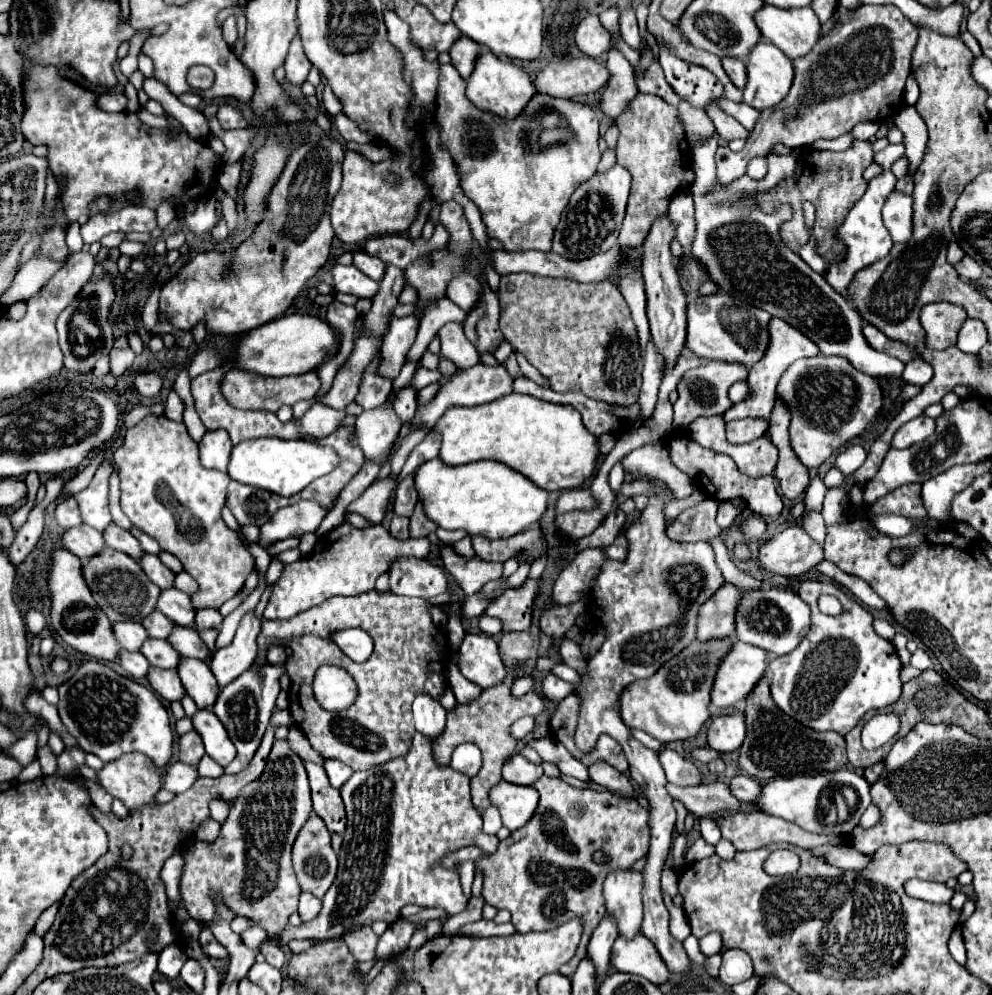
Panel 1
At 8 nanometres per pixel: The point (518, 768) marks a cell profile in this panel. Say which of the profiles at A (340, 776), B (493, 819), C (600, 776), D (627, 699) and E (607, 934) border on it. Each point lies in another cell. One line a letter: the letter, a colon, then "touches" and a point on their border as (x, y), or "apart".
A: apart
B: apart
C: apart
D: apart
E: apart

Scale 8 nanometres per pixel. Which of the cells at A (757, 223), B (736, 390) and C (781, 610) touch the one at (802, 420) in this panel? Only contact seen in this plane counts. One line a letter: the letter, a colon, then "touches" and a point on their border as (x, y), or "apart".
A: touches (852, 365)
B: apart
C: apart

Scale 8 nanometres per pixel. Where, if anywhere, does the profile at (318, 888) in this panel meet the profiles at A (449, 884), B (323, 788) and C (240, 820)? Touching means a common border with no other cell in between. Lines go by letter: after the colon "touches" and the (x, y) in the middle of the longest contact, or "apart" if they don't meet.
A: touches (335, 875)
B: touches (323, 822)
C: touches (291, 851)

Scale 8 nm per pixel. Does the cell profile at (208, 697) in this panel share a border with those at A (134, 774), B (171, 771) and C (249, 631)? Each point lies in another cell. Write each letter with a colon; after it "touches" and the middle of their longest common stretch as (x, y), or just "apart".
A: apart
B: apart
C: touches (214, 676)

